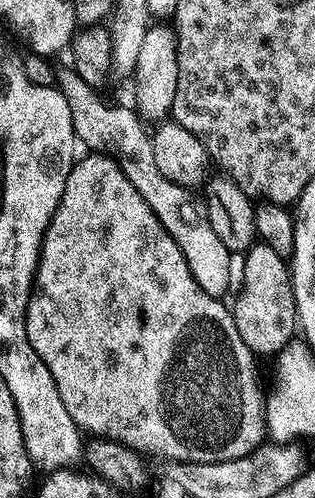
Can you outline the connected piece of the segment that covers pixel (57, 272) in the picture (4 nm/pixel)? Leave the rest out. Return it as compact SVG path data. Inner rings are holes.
M85 154L82 160L80 157L74 163L67 178L67 186L63 190L63 198L41 243L41 261L37 263L33 292L29 296L29 305L25 307L25 325L27 338L31 346L35 346L35 354L39 354L47 370L51 370L51 378L55 378L59 398L63 398L67 414L71 414L82 433L103 436L143 454L155 452L161 456L160 458L182 460L187 463L227 462L243 458L260 447L267 433L263 396L261 400L261 388L257 385L257 368L253 365L255 353L247 347L243 338L239 338L232 311L226 305L224 308L221 303L218 297L207 294L195 282L187 266L187 258L183 258L183 250L179 250L171 234L167 234L159 218L155 218L151 206L143 202L143 194L139 194L139 190L131 186L116 160L100 154Z

